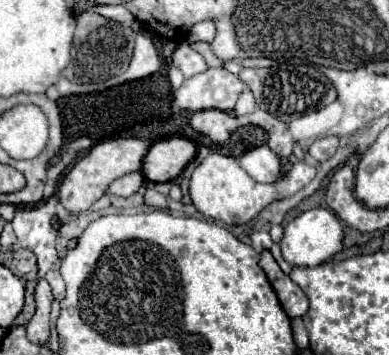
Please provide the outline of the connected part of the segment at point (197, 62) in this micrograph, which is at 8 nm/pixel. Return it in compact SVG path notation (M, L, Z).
M186 39L182 41L176 51L174 51L174 59L172 59L174 65L178 65L184 73L184 77L192 77L192 75L198 75L200 71L206 71L208 65L204 61L204 57L192 49L192 43Z

